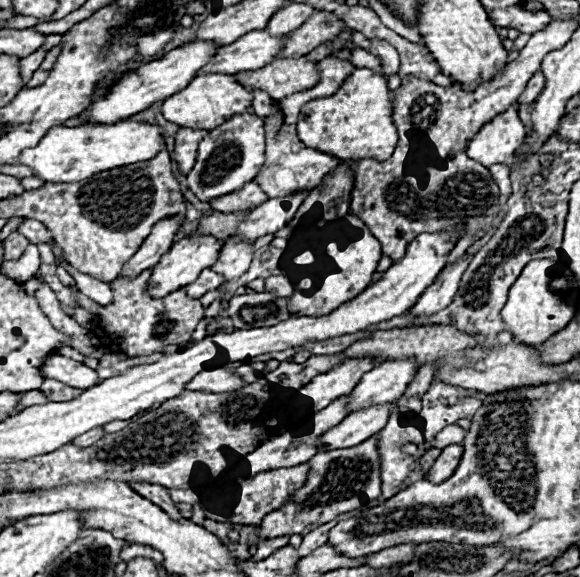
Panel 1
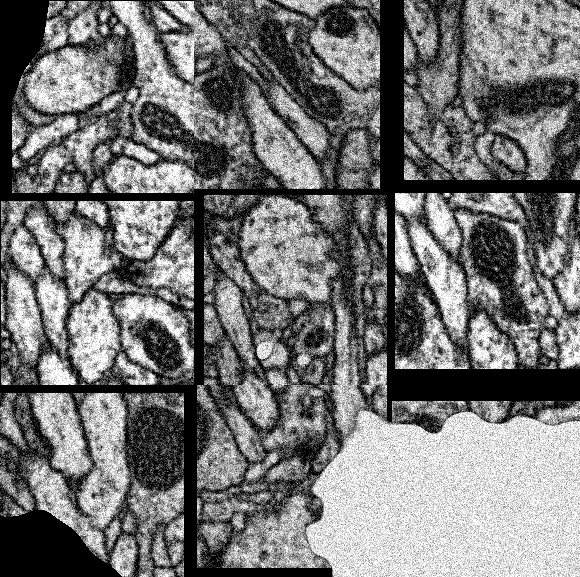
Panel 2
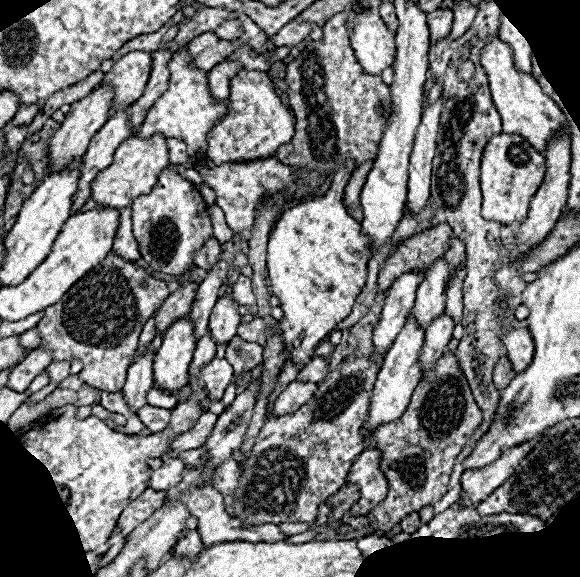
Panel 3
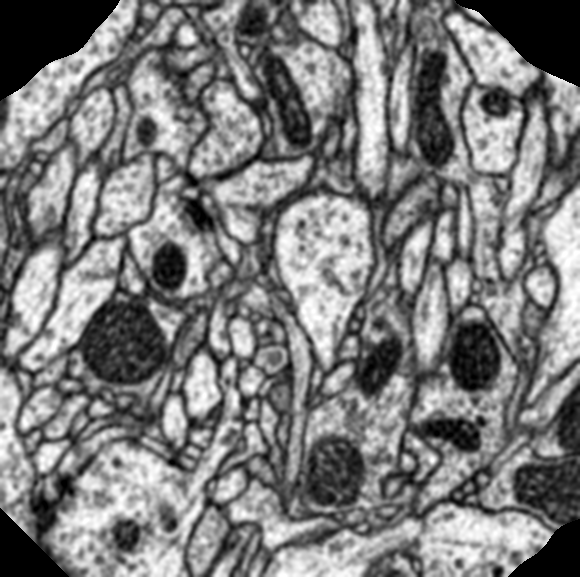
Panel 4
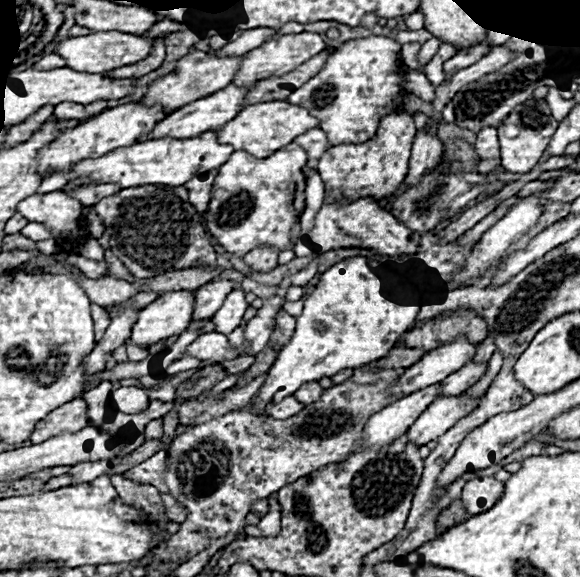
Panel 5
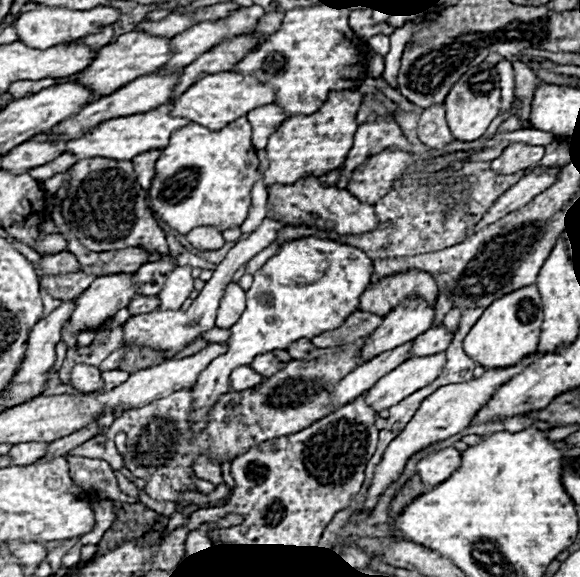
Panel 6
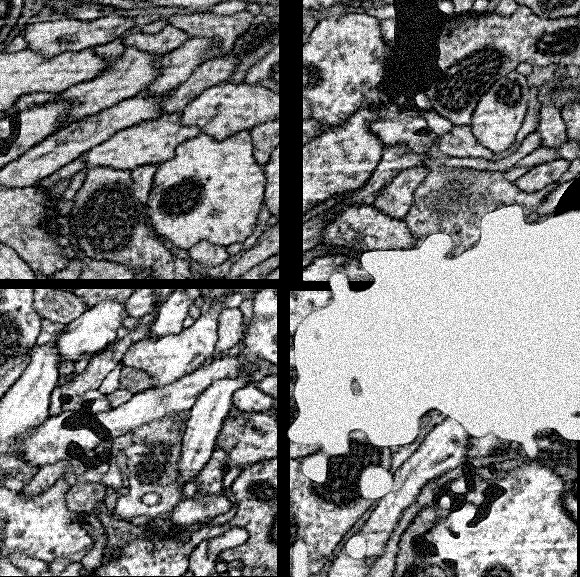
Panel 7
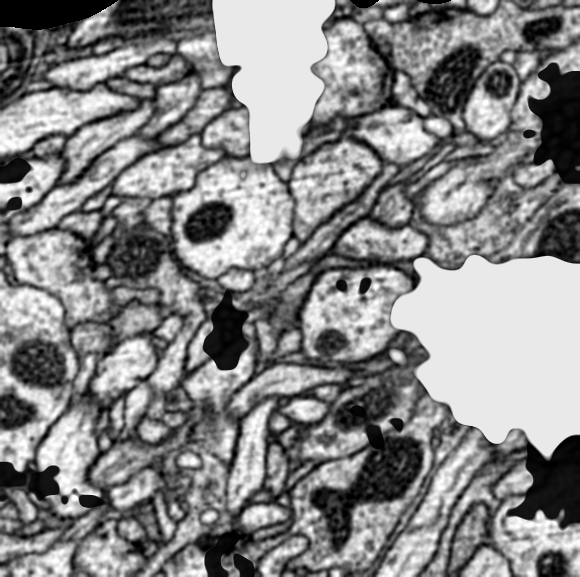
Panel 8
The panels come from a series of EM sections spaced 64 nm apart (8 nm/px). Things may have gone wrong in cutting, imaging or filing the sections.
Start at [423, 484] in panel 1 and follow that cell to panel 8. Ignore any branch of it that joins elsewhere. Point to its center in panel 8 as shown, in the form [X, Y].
[570, 536]

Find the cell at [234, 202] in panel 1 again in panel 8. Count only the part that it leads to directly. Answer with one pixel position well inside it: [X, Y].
[240, 281]

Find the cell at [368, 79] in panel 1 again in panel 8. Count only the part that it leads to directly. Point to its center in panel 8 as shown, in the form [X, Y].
[340, 172]

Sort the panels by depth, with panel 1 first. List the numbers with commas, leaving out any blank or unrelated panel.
1, 2, 3, 4, 5, 6, 7, 8

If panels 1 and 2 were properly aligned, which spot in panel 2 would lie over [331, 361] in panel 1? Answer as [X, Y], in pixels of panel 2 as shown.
[379, 266]

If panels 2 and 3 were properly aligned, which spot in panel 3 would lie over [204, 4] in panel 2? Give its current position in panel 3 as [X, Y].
[437, 38]

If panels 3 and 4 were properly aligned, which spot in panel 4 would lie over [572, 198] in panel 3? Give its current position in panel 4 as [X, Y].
[555, 130]

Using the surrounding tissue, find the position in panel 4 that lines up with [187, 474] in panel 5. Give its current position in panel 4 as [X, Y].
[331, 487]

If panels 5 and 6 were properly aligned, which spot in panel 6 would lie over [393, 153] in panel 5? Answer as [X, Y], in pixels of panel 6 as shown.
[342, 123]

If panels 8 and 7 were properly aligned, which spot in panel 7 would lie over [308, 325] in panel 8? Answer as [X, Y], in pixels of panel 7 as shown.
[269, 318]

